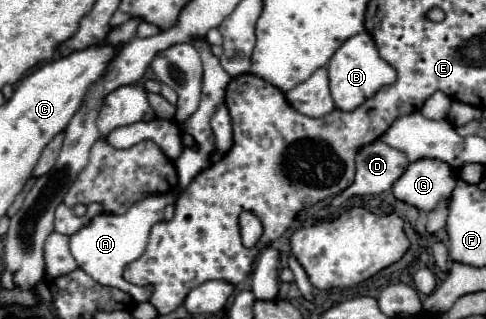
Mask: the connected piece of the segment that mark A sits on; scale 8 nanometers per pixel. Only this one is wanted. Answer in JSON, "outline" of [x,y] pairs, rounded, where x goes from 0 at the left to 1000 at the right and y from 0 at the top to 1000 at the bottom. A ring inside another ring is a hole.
{"outline":[[[356,605],[307,611],[298,624],[286,624],[257,674],[208,668],[200,680],[191,680],[183,705],[175,705],[154,737],[146,737],[146,799],[154,806],[158,831],[179,862],[187,862],[200,887],[224,893],[224,900],[241,900],[249,912],[261,912],[282,950],[307,944],[307,931],[315,918],[315,900],[282,900],[282,893],[270,893],[265,881],[253,875],[253,850],[257,850],[257,837],[270,818],[278,818],[278,812],[290,806],[290,793],[298,787],[298,768],[302,768],[311,712],[319,699],[335,693],[335,655],[348,636],[360,636]]]}

